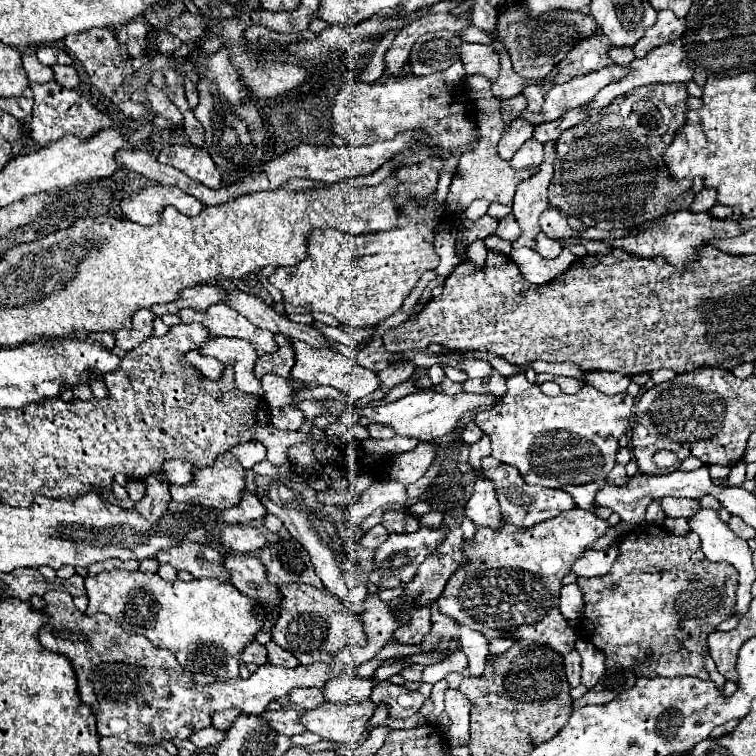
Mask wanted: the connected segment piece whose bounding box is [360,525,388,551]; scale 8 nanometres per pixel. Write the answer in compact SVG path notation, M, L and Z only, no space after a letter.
M376 525L376 527L372 527L372 529L360 539L360 545L362 545L364 549L372 549L372 551L374 551L374 549L386 539L386 533L388 533L388 531L386 531L382 525Z

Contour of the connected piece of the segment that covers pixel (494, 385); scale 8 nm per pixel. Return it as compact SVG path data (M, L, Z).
M492 373L490 377L484 379L468 379L464 383L466 393L494 393L494 397L506 395L506 385L504 377L500 373Z

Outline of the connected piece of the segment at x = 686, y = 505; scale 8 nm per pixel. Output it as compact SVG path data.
M664 497L660 499L662 509L668 517L686 517L690 519L694 513L698 513L702 507L698 507L698 499L674 499L674 497Z

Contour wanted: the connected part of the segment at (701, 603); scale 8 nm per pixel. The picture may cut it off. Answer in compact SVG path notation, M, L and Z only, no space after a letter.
M638 525L618 541L614 573L580 577L576 581L586 603L582 633L606 655L606 669L622 667L632 671L636 677L692 675L698 679L708 679L710 675L704 669L704 659L708 655L706 637L716 631L722 621L732 617L736 605L736 581L736 569L732 565L712 565L706 561L694 533L678 537L666 533L660 525Z

